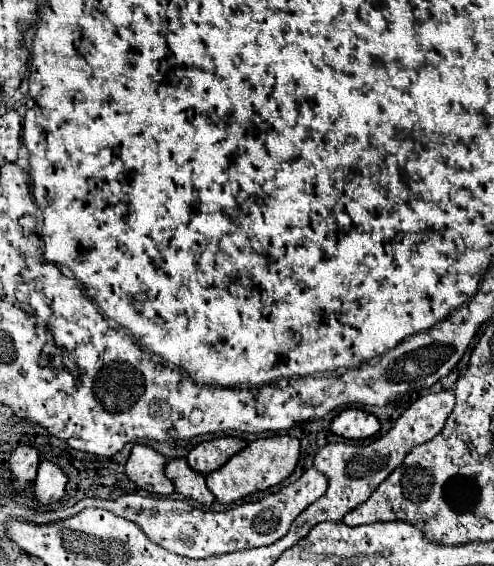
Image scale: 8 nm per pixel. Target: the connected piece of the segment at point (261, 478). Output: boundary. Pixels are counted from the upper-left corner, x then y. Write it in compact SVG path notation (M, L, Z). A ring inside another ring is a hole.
M270 436L248 444L242 452L232 456L222 468L206 474L206 484L220 504L232 504L252 492L266 490L286 480L300 458L300 442L294 436Z

